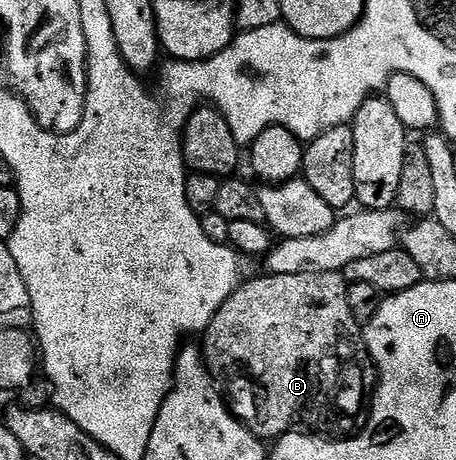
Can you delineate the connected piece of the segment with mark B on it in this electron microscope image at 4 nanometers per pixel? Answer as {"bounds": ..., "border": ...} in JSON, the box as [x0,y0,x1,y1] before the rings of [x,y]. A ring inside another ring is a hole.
{"bounds":[202,272,371,442],"border":[[[340,272],[263,275],[256,276],[253,280],[245,279],[240,287],[234,290],[234,294],[230,294],[230,298],[226,298],[226,302],[220,307],[218,314],[214,314],[210,326],[203,332],[202,340],[209,344],[208,352],[206,348],[203,353],[204,365],[222,385],[233,416],[245,428],[249,428],[253,434],[260,437],[261,441],[272,442],[288,432],[288,424],[292,424],[292,420],[296,420],[296,416],[300,416],[300,412],[304,412],[304,408],[320,408],[325,416],[330,416],[332,409],[340,403],[340,396],[338,396],[340,386],[343,386],[345,394],[348,395],[345,396],[346,402],[351,409],[357,410],[361,406],[361,401],[369,401],[371,392],[366,389],[369,381],[366,377],[368,377],[368,364],[371,360],[364,360],[364,356],[368,352],[360,352],[360,348],[364,344],[362,324],[356,321],[356,316],[352,313],[352,304],[348,301],[350,285]]]}

